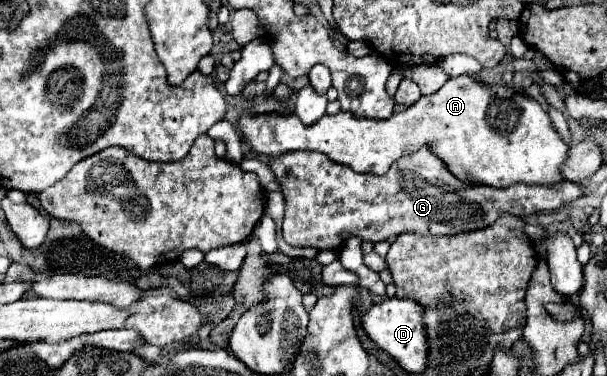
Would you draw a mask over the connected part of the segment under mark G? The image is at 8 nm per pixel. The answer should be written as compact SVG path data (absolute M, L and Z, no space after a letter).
M421 147L411 155L401 155L387 171L387 175L361 175L349 167L327 159L323 153L305 153L305 151L287 151L287 155L269 157L267 167L273 171L279 181L281 193L285 195L285 221L283 221L283 239L293 247L311 247L317 251L323 249L341 249L347 239L359 237L361 241L391 241L403 233L413 235L457 235L483 229L495 223L503 213L511 215L531 215L539 211L555 211L563 203L573 201L581 195L575 183L563 181L559 187L539 187L539 185L515 185L507 189L495 189L487 185L465 183L455 177L449 167L431 151L431 147Z

